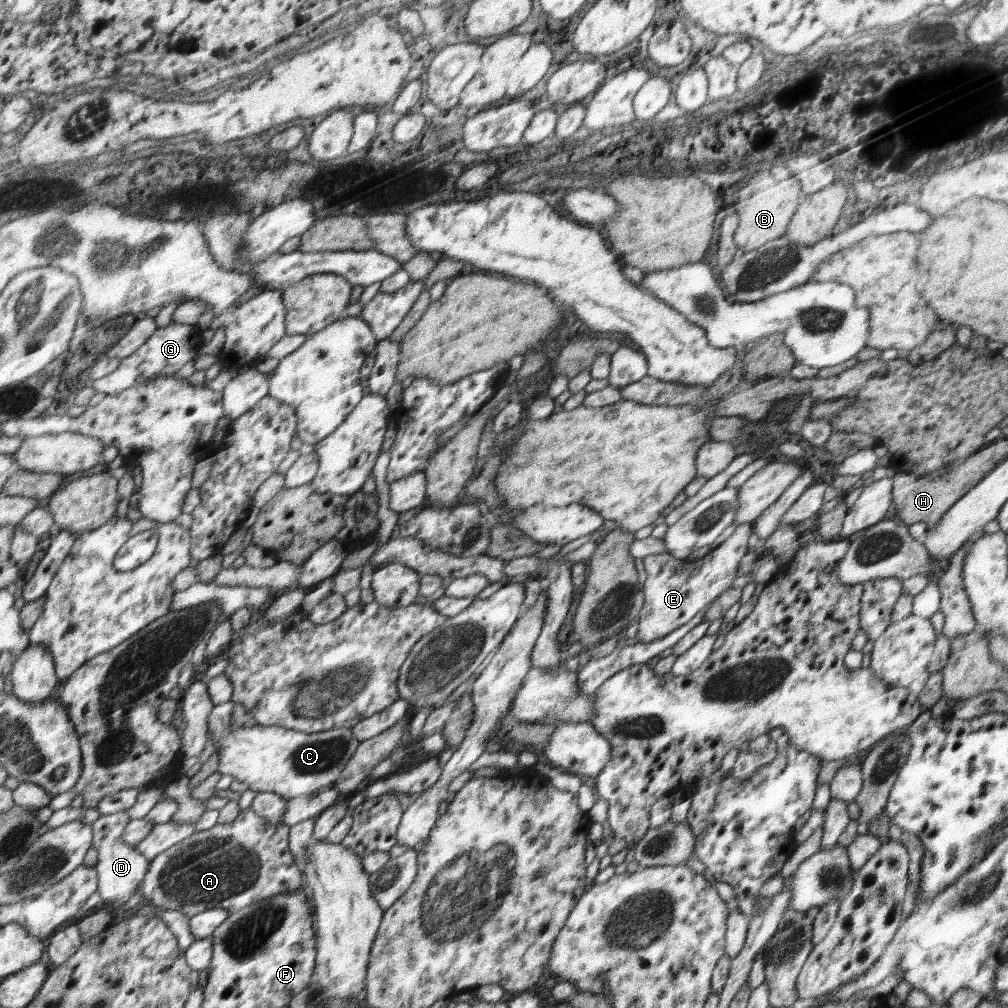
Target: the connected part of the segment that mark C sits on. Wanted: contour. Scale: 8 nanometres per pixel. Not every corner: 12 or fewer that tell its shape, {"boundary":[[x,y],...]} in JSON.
{"boundary":[[234,700],[209,718],[218,771],[290,800],[333,787],[361,745],[315,734],[234,729]]}

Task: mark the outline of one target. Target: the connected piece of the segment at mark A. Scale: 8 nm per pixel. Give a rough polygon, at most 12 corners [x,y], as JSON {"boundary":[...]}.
{"boundary":[[250,808],[162,852],[138,894],[191,917],[305,887]]}

